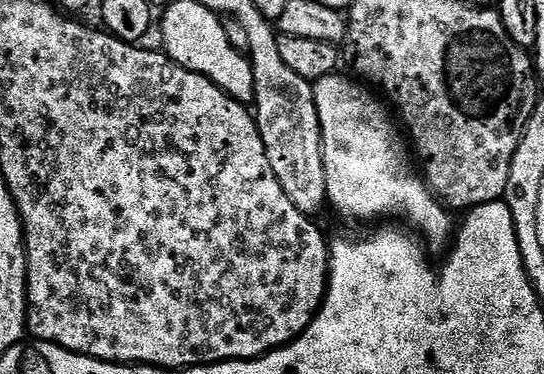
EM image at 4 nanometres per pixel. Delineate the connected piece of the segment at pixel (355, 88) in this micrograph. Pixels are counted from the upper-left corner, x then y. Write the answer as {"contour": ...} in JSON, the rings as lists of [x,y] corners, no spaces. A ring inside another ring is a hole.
{"contour":[[[341,75],[325,76],[313,84],[315,106],[321,123],[328,203],[331,208],[333,204],[339,215],[349,220],[381,220],[384,216],[402,216],[410,224],[410,229],[418,228],[425,235],[424,243],[430,249],[433,247],[435,251],[444,253],[450,247],[455,232],[455,220],[453,224],[449,217],[452,216],[450,209],[430,192],[428,184],[411,163],[410,149],[390,109],[371,94],[368,87],[348,75]]]}

